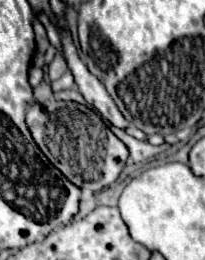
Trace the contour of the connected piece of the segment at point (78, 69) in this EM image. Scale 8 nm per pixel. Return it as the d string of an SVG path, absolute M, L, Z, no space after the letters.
M64 26L64 32L60 34L60 40L62 40L62 46L64 46L64 54L66 54L66 62L68 62L68 68L70 72L74 74L74 82L80 90L80 94L86 98L86 102L96 108L112 126L116 128L122 128L126 130L128 124L126 124L126 118L120 114L120 110L116 108L114 100L110 98L110 94L106 92L106 88L102 86L102 82L88 72L86 64L78 58L76 54L76 48L68 36L68 30Z

